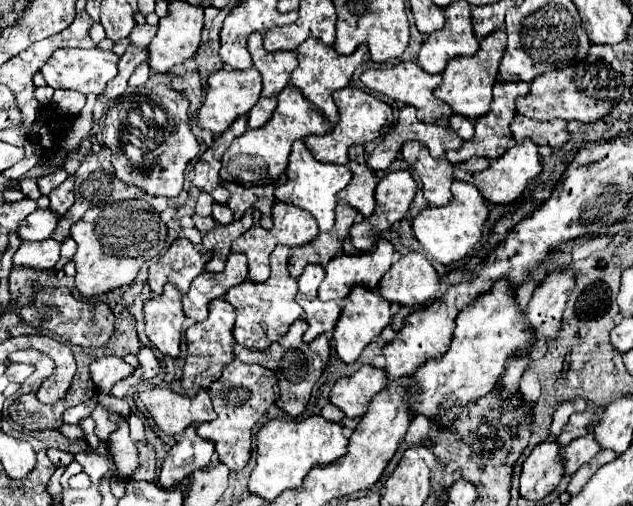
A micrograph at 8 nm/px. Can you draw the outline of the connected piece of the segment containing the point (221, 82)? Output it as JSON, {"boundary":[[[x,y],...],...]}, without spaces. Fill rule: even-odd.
{"boundary":[[[255,67],[247,69],[247,71],[235,71],[235,69],[221,69],[209,75],[207,79],[207,95],[205,95],[205,103],[199,109],[197,117],[199,117],[199,125],[203,129],[209,129],[211,133],[219,135],[223,133],[237,117],[247,115],[253,105],[257,103],[261,93],[261,77],[259,71]]]}

